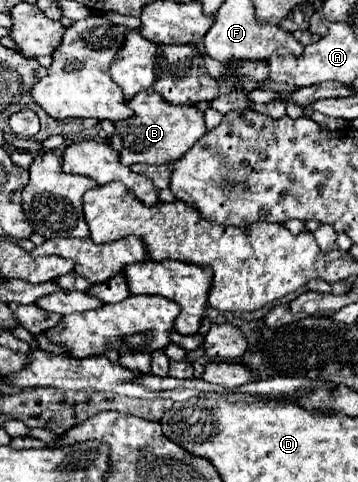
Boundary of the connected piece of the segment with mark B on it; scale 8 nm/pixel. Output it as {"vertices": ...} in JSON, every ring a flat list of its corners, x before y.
{"vertices":[[139,92,133,96,127,106,133,110,129,120,121,120,115,126,113,136,107,142,119,152,121,164,167,164,183,156,207,130,203,122,203,114,195,106,169,104,155,92]]}

